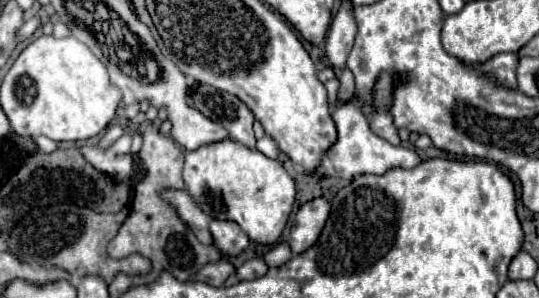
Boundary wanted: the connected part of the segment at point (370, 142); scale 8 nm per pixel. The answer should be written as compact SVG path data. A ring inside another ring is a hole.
M354 101L344 103L340 107L336 107L332 111L332 119L338 127L338 141L334 143L332 149L328 149L328 157L332 157L334 161L334 169L336 175L342 179L352 179L356 175L364 175L364 173L372 173L372 175L382 175L390 169L402 167L402 169L410 169L416 167L420 163L420 157L416 153L415 148L405 146L393 146L384 141L382 137L374 135L368 127L366 117L362 115L362 111L358 109L358 105Z

